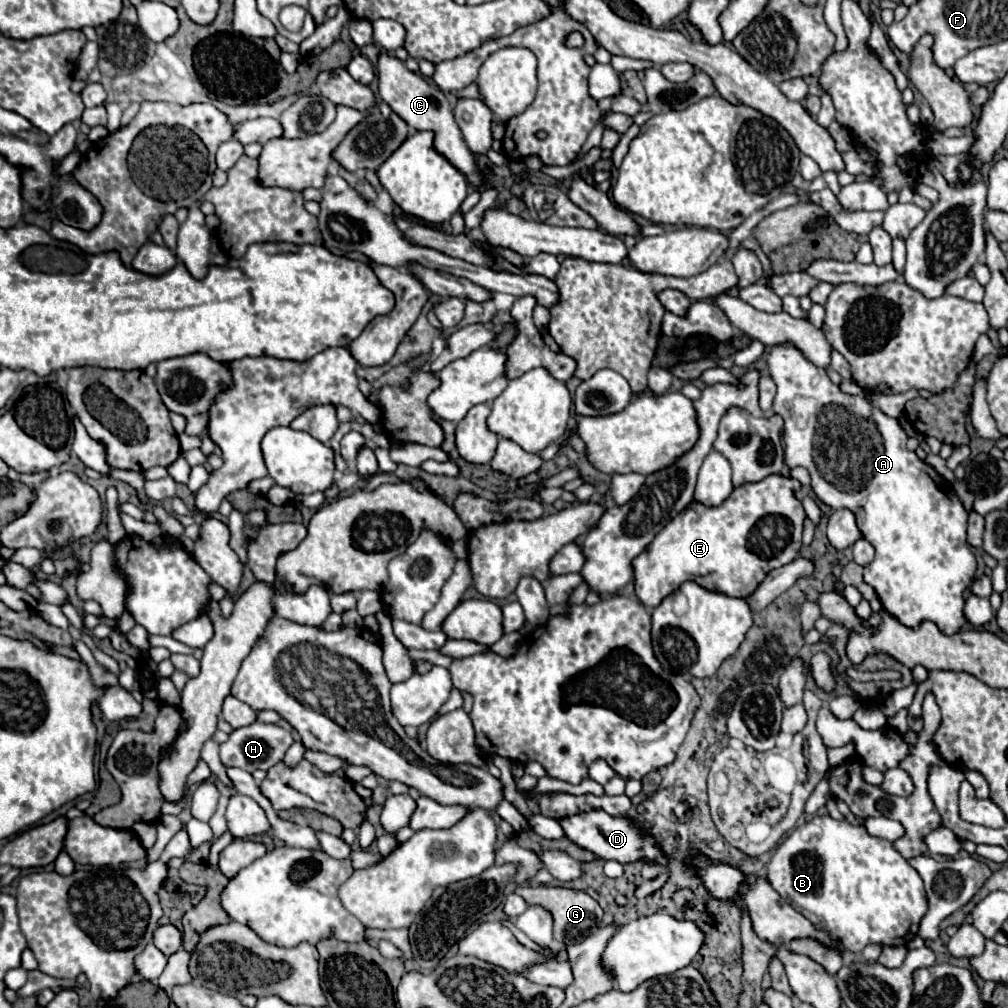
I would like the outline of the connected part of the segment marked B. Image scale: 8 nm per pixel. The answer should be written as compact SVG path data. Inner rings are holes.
M814 816L810 822L788 834L768 862L768 882L774 882L774 890L794 910L800 910L800 914L804 914L810 922L824 926L830 934L836 934L842 946L854 954L860 954L868 944L906 946L918 934L920 918L924 916L924 910L928 910L920 876L908 860L894 850L892 842L874 838L864 832L862 826L852 826L830 816Z

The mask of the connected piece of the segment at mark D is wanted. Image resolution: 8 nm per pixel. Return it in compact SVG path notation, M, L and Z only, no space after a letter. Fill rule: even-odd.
M592 810L588 814L576 814L572 818L564 818L560 820L560 824L564 826L566 836L574 844L594 852L596 856L604 860L616 860L620 864L628 864L638 858L644 858L648 862L656 862L662 866L668 864L668 856L660 850L658 842L652 836L644 836L644 830L636 828L628 818L612 818L610 814L604 814L602 810Z

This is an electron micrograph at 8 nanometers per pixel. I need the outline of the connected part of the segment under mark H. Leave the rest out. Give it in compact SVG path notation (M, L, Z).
M260 720L252 722L250 726L244 728L236 728L230 738L220 744L220 760L226 762L226 766L238 766L246 772L254 772L254 770L268 770L270 766L278 764L284 758L284 752L292 746L292 734L288 730L284 730L278 724L264 724Z

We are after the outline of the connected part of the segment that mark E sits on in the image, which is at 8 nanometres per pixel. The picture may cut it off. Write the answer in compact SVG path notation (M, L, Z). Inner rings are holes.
M772 474L760 482L734 488L730 498L718 508L690 502L656 534L648 548L632 560L634 594L638 602L656 608L664 596L672 594L686 580L694 580L706 590L732 598L752 594L770 570L798 558L802 548L802 522L806 514L800 500L794 498L794 488L800 488L798 480ZM758 522L760 552L772 552L768 556L760 556L748 548L750 530Z

